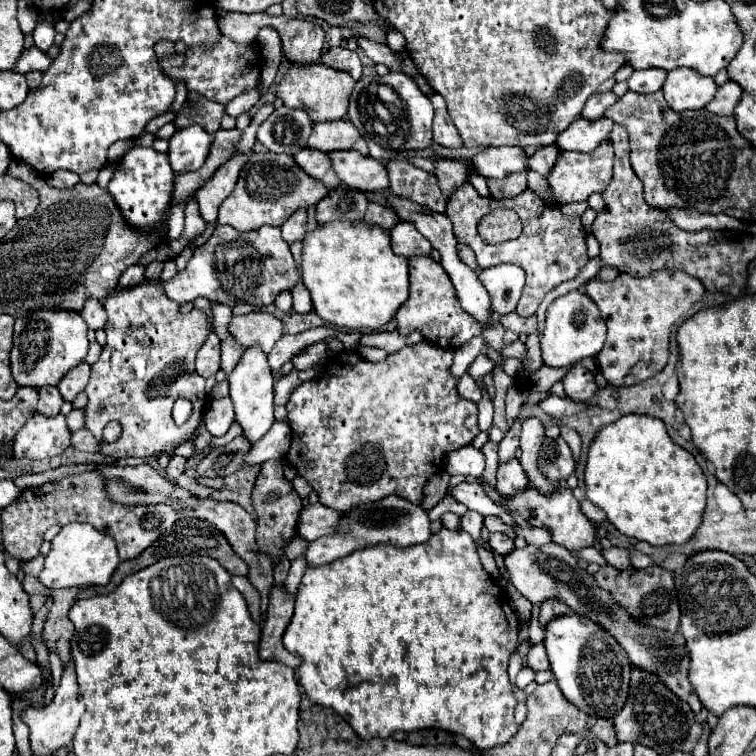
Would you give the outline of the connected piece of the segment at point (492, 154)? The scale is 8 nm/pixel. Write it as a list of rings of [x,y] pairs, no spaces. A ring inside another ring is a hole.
[[[514,146],[484,148],[472,158],[472,166],[484,178],[504,178],[514,172],[526,172],[526,158],[524,150]]]

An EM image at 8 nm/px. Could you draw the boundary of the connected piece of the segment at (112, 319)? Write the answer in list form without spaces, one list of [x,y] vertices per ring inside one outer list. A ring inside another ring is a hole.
[[[142,282],[134,288],[120,288],[110,294],[104,302],[108,312],[108,344],[102,350],[100,360],[92,366],[92,378],[86,388],[88,404],[84,406],[84,426],[96,436],[102,438],[102,430],[108,422],[118,420],[122,424],[122,436],[112,444],[102,444],[102,454],[112,458],[148,458],[164,448],[174,448],[182,444],[184,436],[190,434],[200,422],[200,410],[204,406],[204,384],[206,378],[196,374],[194,358],[200,344],[208,338],[206,314],[202,310],[192,310],[188,314],[180,312],[178,302],[170,300],[160,282]],[[178,398],[188,398],[192,402],[192,414],[188,422],[180,428],[172,420],[172,406]]]

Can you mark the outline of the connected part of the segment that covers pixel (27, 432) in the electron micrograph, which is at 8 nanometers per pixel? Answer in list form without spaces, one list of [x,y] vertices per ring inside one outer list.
[[[34,414],[14,438],[14,458],[46,460],[58,456],[70,446],[70,436],[62,414],[52,418]]]

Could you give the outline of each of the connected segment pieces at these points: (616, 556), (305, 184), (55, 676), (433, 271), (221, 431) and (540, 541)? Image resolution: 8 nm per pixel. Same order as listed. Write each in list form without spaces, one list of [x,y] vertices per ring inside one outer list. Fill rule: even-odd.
[[[608,548],[608,550],[602,550],[602,556],[604,556],[604,560],[610,564],[610,566],[614,566],[614,568],[620,568],[620,570],[626,570],[626,568],[630,568],[632,564],[630,564],[630,556],[628,556],[628,550],[624,550],[624,548]]]
[[[254,152],[246,160],[240,170],[236,188],[222,202],[218,212],[218,224],[230,224],[240,232],[256,230],[260,226],[280,226],[284,224],[296,210],[316,206],[322,198],[332,192],[322,180],[308,176],[292,156],[274,154],[274,152]]]
[[[50,652],[50,676],[52,676],[52,686],[56,690],[60,684],[60,676],[62,676],[62,662],[58,660],[56,652]]]
[[[430,256],[410,258],[410,300],[406,300],[406,304],[398,310],[396,322],[400,334],[410,334],[418,330],[424,336],[424,340],[444,350],[458,350],[468,340],[482,334],[478,322],[470,314],[462,312],[450,276],[442,268],[442,264],[432,260]]]
[[[220,398],[220,400],[210,400],[208,408],[206,408],[206,430],[212,436],[224,436],[228,432],[228,428],[234,422],[234,408],[232,408],[232,400],[230,398]]]
[[[512,526],[512,530],[518,534],[518,536],[522,536],[522,538],[526,538],[530,544],[534,544],[534,546],[544,546],[544,544],[548,544],[550,542],[550,534],[546,532],[546,528],[524,528],[524,526]]]

